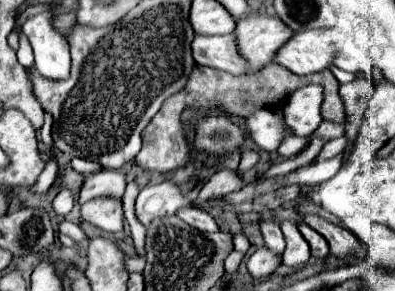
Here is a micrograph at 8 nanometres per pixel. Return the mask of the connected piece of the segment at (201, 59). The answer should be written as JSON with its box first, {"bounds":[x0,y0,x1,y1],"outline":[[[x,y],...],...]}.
{"bounds":[193,34,249,76],"outline":[[[235,34],[225,36],[195,36],[193,40],[193,58],[201,66],[211,66],[225,70],[229,74],[241,76],[249,72],[247,62],[239,54]]]}

